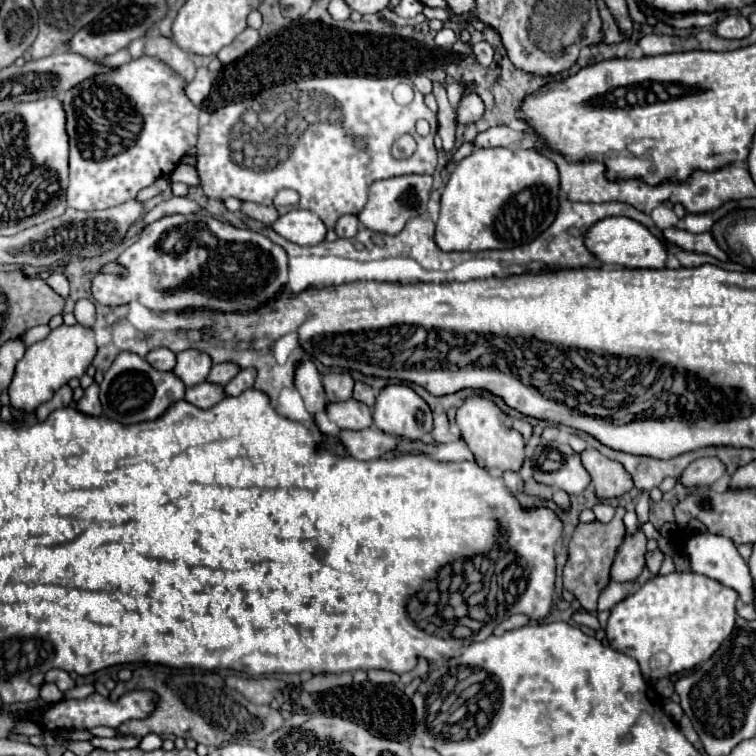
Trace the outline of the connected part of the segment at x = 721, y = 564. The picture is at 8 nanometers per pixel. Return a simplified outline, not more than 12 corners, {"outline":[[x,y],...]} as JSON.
{"outline":[[690,533],[690,569],[754,603],[752,577],[728,537]]}

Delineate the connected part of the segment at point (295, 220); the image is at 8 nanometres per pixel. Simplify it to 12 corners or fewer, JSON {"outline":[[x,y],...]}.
{"outline":[[306,209],[280,215],[272,229],[296,245],[318,245],[326,225]]}

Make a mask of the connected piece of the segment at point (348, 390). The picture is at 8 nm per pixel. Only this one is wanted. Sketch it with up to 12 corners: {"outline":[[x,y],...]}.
{"outline":[[348,373],[322,377],[330,403],[348,401],[354,381]]}

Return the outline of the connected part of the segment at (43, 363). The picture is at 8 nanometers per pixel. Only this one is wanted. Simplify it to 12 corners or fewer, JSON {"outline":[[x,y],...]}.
{"outline":[[52,329],[16,365],[8,387],[20,413],[82,377],[96,355],[92,329]]}

